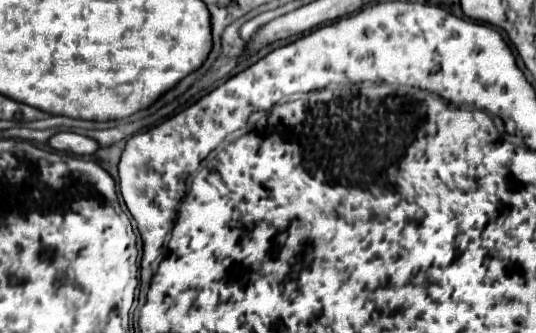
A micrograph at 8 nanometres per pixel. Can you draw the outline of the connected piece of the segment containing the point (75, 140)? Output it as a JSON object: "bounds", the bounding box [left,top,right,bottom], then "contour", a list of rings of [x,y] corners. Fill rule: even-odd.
{"bounds":[48,132,98,156],"contour":[[[58,132],[48,140],[48,146],[58,150],[58,152],[66,152],[66,154],[74,154],[74,156],[90,156],[98,150],[98,142],[88,138],[88,136],[80,136],[74,132]]]}

